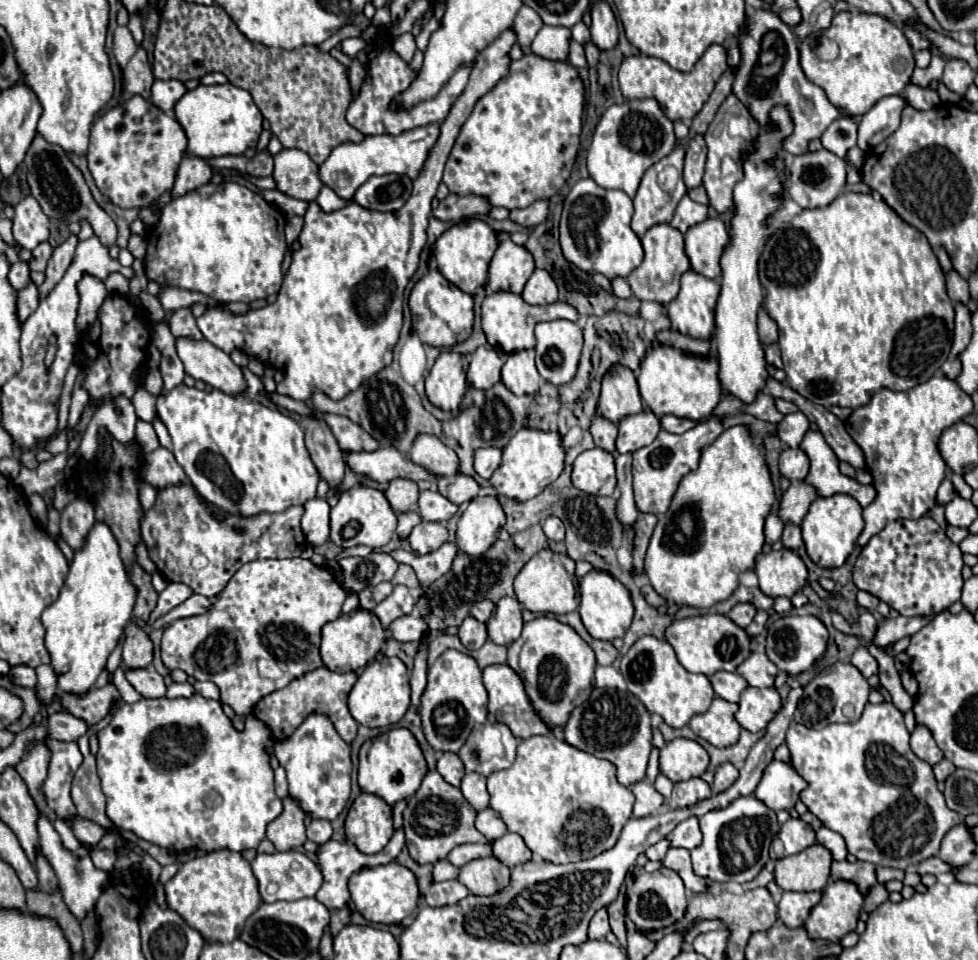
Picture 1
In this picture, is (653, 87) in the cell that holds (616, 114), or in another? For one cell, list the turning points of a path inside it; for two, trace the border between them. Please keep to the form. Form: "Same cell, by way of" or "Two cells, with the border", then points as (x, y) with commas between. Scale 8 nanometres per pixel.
Two cells, with the border (626, 100), (655, 99), (659, 107), (662, 107), (663, 113), (675, 123)

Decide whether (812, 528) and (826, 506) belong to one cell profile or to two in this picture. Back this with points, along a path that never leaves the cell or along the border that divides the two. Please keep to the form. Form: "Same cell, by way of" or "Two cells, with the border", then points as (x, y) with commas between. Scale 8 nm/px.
Same cell, by way of (816, 516)

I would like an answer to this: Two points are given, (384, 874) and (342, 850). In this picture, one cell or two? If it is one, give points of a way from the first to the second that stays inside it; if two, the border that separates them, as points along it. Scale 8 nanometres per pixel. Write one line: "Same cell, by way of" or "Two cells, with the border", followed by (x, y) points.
Two cells, with the border (351, 905), (352, 899), (348, 888), (351, 875), (354, 875), (361, 869), (387, 865), (387, 863), (392, 863), (396, 860)

